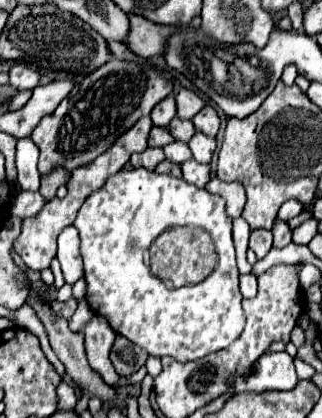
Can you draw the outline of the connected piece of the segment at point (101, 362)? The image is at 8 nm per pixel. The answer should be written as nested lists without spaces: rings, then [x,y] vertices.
[[[94,313],[90,323],[86,323],[84,327],[84,335],[86,335],[86,353],[88,353],[90,367],[98,371],[108,385],[116,385],[120,375],[114,371],[109,358],[114,339],[116,339],[114,329],[110,329],[110,321]]]

